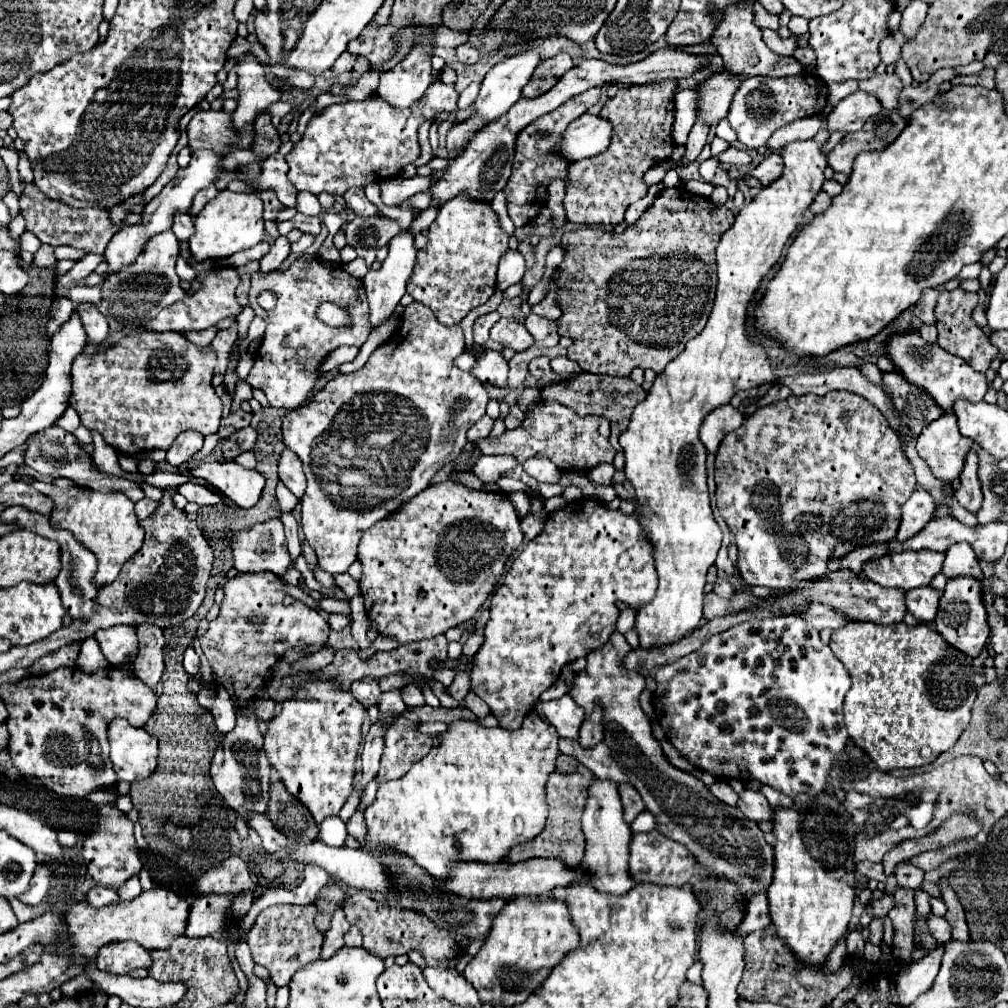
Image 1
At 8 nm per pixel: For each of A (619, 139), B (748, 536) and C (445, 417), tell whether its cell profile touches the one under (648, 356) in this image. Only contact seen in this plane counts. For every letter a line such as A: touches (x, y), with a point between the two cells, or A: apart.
A: touches (591, 227)
B: apart
C: apart

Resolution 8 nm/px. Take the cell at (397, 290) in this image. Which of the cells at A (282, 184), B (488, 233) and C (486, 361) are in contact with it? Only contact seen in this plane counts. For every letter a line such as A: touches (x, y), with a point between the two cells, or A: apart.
A: apart
B: touches (412, 271)
C: apart

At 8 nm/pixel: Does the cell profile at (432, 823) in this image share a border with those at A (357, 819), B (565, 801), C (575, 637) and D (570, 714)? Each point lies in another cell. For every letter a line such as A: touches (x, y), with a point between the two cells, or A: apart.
A: touches (365, 827)
B: touches (545, 821)
C: touches (520, 724)
D: touches (554, 728)

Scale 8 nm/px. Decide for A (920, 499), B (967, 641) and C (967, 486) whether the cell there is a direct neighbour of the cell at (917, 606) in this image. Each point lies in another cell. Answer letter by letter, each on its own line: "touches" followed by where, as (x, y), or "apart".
A: apart
B: touches (938, 606)
C: apart

